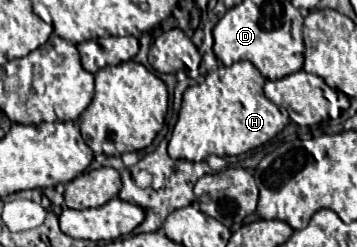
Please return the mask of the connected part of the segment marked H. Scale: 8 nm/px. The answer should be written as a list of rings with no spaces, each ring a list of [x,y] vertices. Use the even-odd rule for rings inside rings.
[[[242,60],[242,62],[236,62],[228,68],[223,65],[218,66],[218,70],[205,76],[202,84],[188,88],[184,92],[178,122],[176,122],[172,138],[168,142],[170,158],[188,160],[188,162],[202,162],[212,154],[216,154],[216,156],[240,156],[240,154],[246,154],[262,146],[262,144],[266,144],[270,138],[274,138],[280,130],[283,130],[290,123],[290,118],[288,112],[281,112],[274,102],[270,102],[264,96],[264,90],[262,90],[264,82],[266,82],[264,76],[252,64],[248,60]]]

